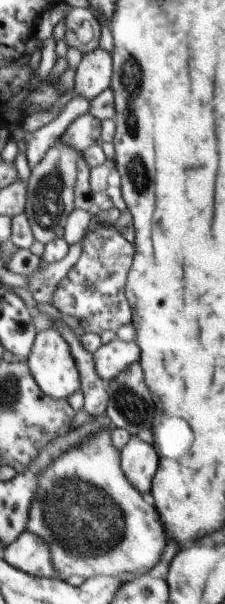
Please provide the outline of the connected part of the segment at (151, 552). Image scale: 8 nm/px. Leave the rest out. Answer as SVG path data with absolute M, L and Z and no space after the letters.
M111 424L91 435L84 443L71 446L36 476L26 530L38 536L50 549L55 572L63 580L73 575L85 579L99 575L117 577L123 572L131 572L139 577L157 562L165 546L166 536L156 510L141 498L141 493L134 485L125 480L126 475L120 464L120 451L112 443L110 428L113 428Z

